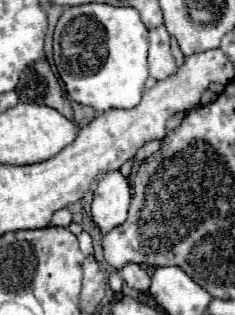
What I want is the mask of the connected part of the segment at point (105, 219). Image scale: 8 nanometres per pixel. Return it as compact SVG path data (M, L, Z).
M118 170L104 174L94 190L92 220L102 232L110 232L126 220L130 206L130 184Z

